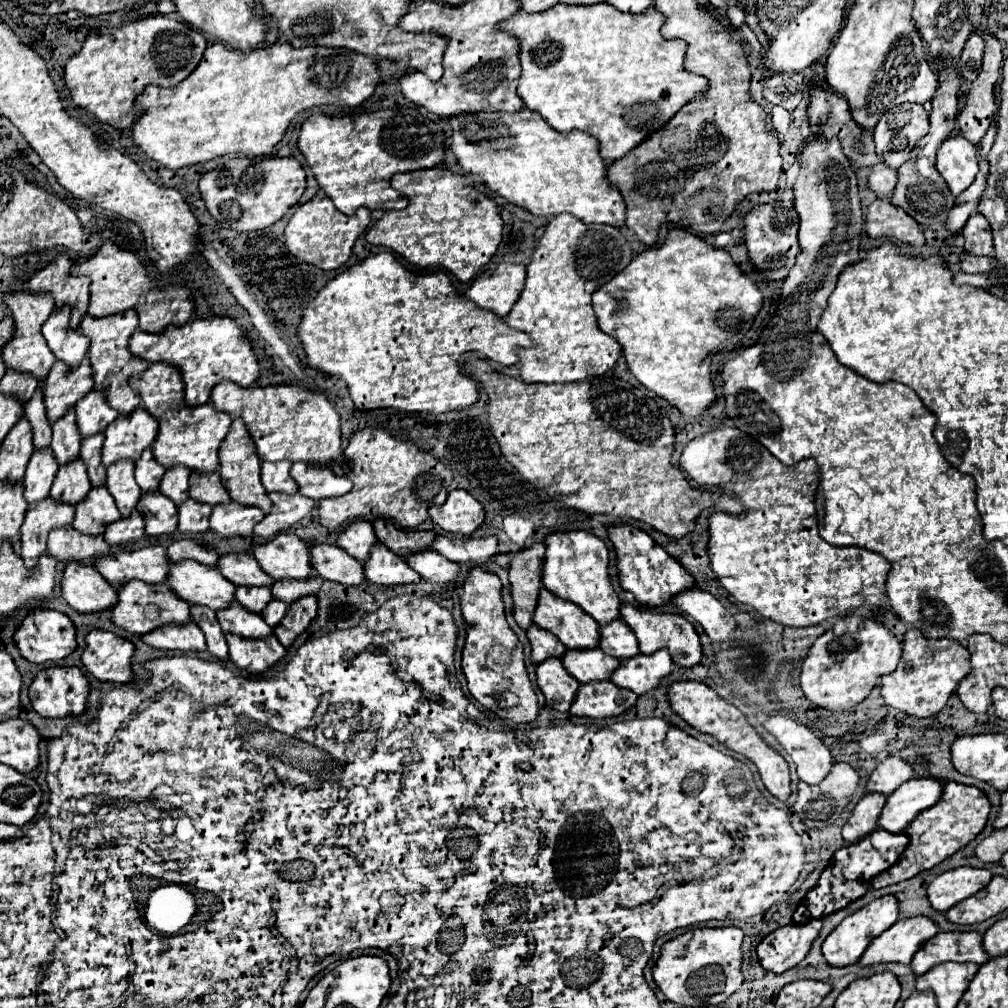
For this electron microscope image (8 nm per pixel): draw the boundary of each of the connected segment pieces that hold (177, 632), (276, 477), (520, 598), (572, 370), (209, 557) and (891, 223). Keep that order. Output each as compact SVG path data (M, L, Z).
M190 621L186 625L164 625L142 635L142 641L156 649L170 651L206 651L206 639L200 627Z
M288 460L278 462L262 462L261 464L261 482L268 493L278 491L286 495L296 495L298 485L290 477L292 462Z
M544 543L520 551L510 563L510 585L514 599L514 619L522 629L532 625L538 595L542 589L542 565L544 565Z
M568 213L548 221L532 253L532 261L526 267L524 291L506 317L508 327L528 333L534 341L528 349L516 349L522 381L584 381L602 375L616 365L622 353L620 345L600 331L590 295L596 287L610 281L614 273L620 273L630 261L630 243L612 225L586 225Z
M192 539L174 541L168 547L168 557L172 563L180 563L180 561L188 561L188 559L194 559L194 561L198 561L202 565L210 565L210 567L214 567L218 563L216 551L202 547L200 543L192 541Z
M876 199L866 209L866 233L870 237L888 237L894 243L924 245L924 231L904 209L892 205L888 199Z

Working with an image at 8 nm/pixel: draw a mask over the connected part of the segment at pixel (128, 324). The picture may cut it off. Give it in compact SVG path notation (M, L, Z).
M128 309L116 315L108 315L108 317L90 317L84 315L84 319L80 321L80 329L82 333L90 339L90 365L92 365L92 373L94 373L94 391L104 393L106 395L106 403L118 411L118 415L128 415L132 413L138 405L140 405L140 397L134 389L130 389L128 379L132 375L140 375L148 369L148 363L134 357L128 351L128 339L130 335L138 329L138 315L136 311Z

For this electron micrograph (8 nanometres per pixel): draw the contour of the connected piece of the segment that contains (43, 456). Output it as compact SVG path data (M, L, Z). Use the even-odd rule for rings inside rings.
M50 449L34 451L32 459L28 463L26 475L24 475L24 499L28 503L44 501L50 493L56 471L58 471L58 465L56 465Z

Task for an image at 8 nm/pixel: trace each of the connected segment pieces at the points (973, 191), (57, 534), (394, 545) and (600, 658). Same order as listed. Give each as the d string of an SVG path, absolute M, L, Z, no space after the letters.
M976 145L976 149L978 149L980 173L976 175L976 181L974 181L964 193L960 193L960 197L956 197L956 205L954 205L954 209L952 209L952 213L948 215L948 221L946 221L946 227L948 227L948 231L952 231L952 233L962 231L962 227L964 227L966 221L968 221L968 217L976 211L978 201L980 201L980 195L982 195L984 189L986 189L988 159L980 153L980 145Z
M58 527L52 529L48 537L48 549L46 553L54 557L60 563L68 561L86 561L86 559L96 559L108 555L110 547L104 543L104 537L86 537L82 533L76 533L76 529L68 527Z
M374 521L374 531L380 543L384 543L392 553L404 557L430 549L432 541L436 541L434 531L404 531L396 529L392 523L386 521Z
M602 649L566 651L562 657L562 663L568 669L568 673L576 677L580 683L606 681L620 665L616 657L608 657Z

